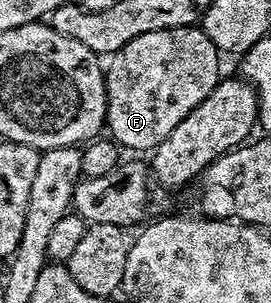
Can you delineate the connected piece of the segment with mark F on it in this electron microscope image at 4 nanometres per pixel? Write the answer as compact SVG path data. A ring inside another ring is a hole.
M198 26L174 27L168 31L150 31L141 37L133 37L129 45L122 47L110 56L105 67L107 80L107 122L106 130L110 138L120 148L132 147L135 151L150 152L159 143L169 137L169 133L180 125L181 121L197 109L210 91L220 83L219 59L221 53L209 41L209 37Z

